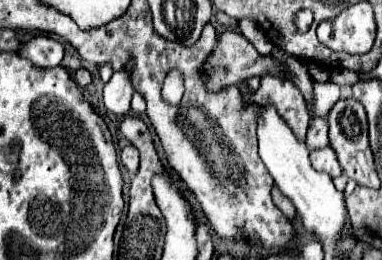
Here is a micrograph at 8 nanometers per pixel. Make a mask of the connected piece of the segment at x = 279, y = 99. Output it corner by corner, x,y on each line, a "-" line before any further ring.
264,75
260,89
252,91
246,81
240,81
238,89
244,95
250,95
252,101
258,105
272,103
276,107
276,111
280,111
280,115
288,121
294,135
300,141
306,139
306,129
308,129
310,117
308,117
308,111
306,111
306,105
304,105
304,99
302,99
302,93
298,87
294,87
292,83
282,81
278,77

